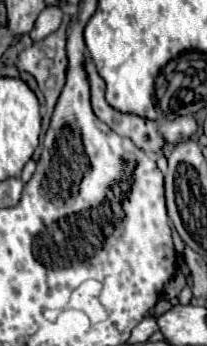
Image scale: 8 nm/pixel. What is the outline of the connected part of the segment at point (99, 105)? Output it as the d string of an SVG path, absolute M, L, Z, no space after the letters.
M86 55L86 71L92 79L92 109L94 109L96 117L102 119L106 125L110 125L116 133L130 137L146 153L158 153L164 147L164 137L160 133L158 121L142 119L140 115L114 111L114 107L110 107L106 103L105 82L96 75L96 67L88 55Z

